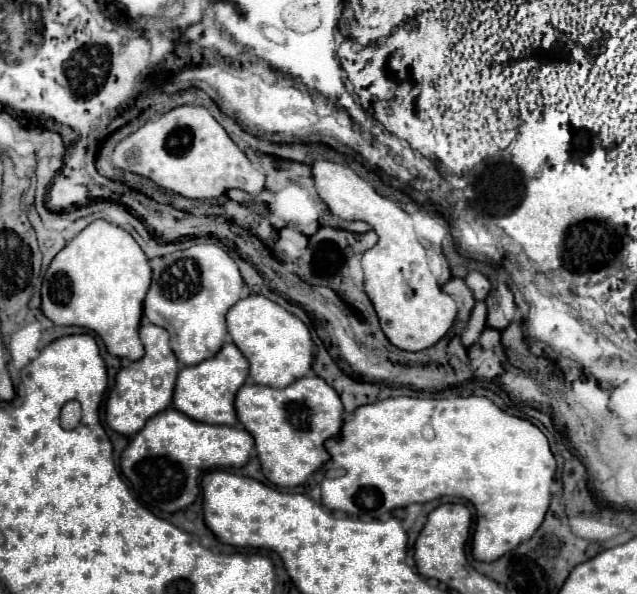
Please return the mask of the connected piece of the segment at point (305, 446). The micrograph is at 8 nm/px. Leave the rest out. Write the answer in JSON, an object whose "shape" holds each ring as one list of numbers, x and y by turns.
{"shape":[[301,377,285,389,245,383,235,395,239,423,253,435,263,475,279,487,297,487,317,471,329,453,323,447,327,437,337,437,341,429,343,405,339,395,321,377]]}

